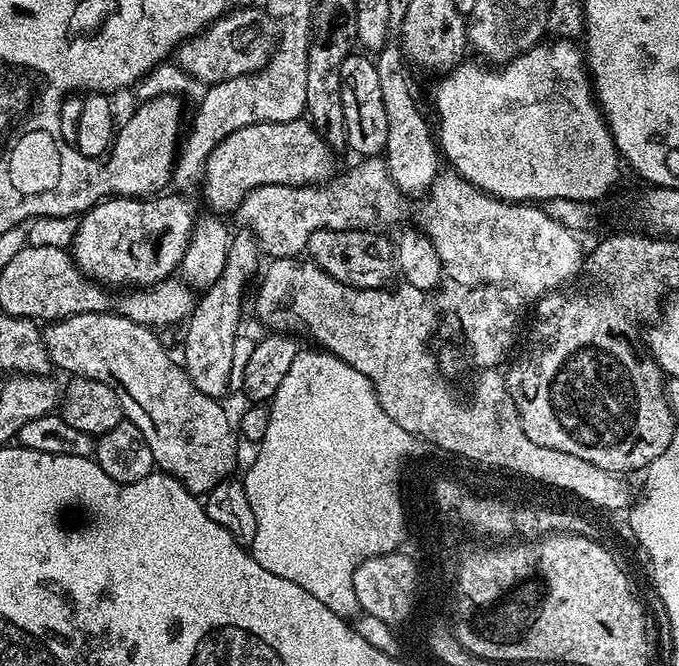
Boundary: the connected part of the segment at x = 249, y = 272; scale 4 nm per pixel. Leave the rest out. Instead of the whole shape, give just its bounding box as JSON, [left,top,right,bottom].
[182,231,262,398]

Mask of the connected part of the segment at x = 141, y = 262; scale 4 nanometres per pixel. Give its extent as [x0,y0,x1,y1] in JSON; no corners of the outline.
[70,196,198,286]

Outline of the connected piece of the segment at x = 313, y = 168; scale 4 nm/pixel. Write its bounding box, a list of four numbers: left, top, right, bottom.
[202,119,333,214]

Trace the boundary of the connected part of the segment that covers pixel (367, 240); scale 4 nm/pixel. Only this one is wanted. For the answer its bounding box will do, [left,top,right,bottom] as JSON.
[306,228,394,288]

